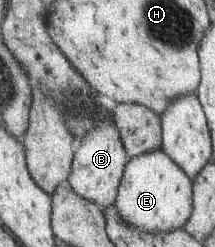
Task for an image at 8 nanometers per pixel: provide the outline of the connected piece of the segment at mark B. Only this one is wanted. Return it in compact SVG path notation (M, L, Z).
M114 118L101 119L97 126L82 138L82 142L78 142L72 173L67 182L71 184L73 190L77 191L77 194L105 209L115 204L117 200L128 159L128 152Z

